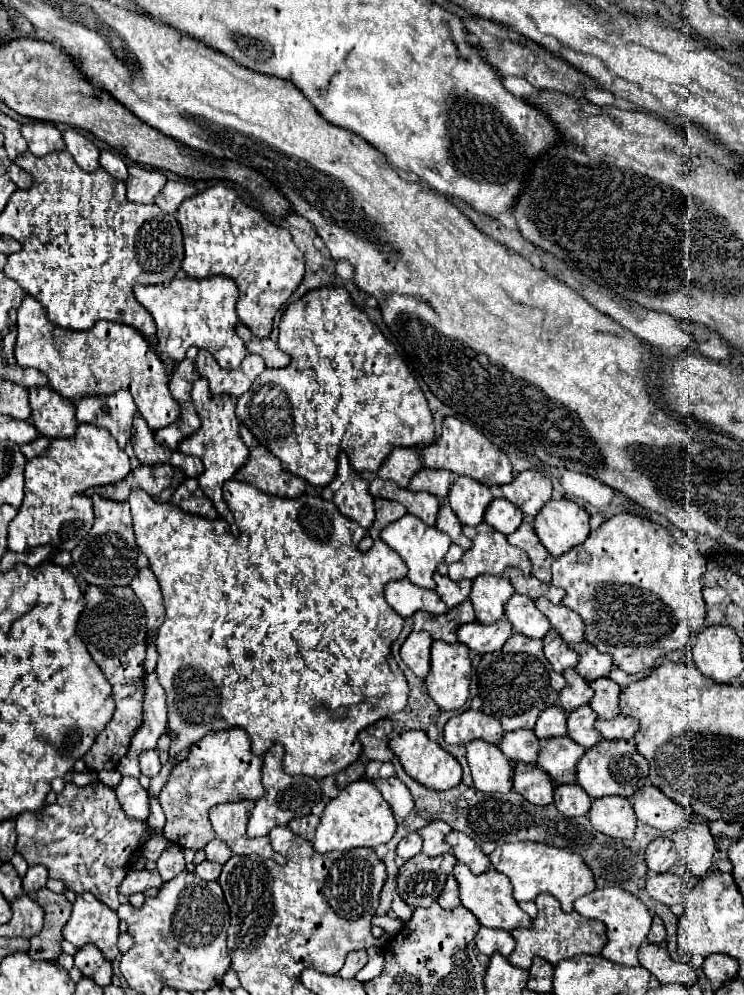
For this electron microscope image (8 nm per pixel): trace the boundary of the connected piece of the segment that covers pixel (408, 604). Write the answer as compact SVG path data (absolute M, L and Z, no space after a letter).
M407 578L389 582L385 588L385 600L403 618L411 618L417 610L425 610L431 614L443 614L447 610L445 602L439 598L439 594L435 590L419 588L419 586L411 584Z

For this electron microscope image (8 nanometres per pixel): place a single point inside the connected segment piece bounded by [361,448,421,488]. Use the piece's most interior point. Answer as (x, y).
(399, 467)

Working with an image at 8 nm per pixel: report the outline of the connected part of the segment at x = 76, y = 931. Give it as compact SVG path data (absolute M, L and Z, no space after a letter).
M79 894L69 922L63 928L63 938L71 942L75 948L83 948L87 944L97 946L103 956L113 962L119 956L117 950L119 936L119 916L107 904L99 902L93 894Z

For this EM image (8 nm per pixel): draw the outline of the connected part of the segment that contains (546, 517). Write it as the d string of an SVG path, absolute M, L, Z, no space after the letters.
M569 498L549 500L533 518L533 530L555 558L589 536L589 514Z

